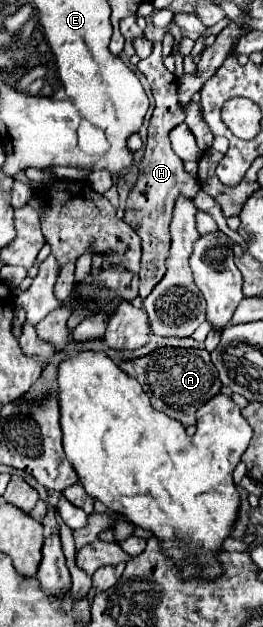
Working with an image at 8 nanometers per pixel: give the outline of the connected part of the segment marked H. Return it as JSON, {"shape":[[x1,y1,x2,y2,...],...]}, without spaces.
{"shape":[[161,41,153,43,153,51,147,59,141,59,137,69,147,77,153,97,155,97,155,109,149,121,149,133,147,133,147,145,145,145,145,157,139,167,139,181,135,189,131,189,125,209,125,223,135,229,135,233,141,237,143,257,141,257,141,287,139,295,147,297,151,289,161,281,165,275,165,259,169,255,169,221,173,203,179,195,195,197,199,189,197,177,191,177,183,169,183,161,175,155,169,143,169,131,185,121,185,111,177,103,177,77,169,73,161,61]]}

